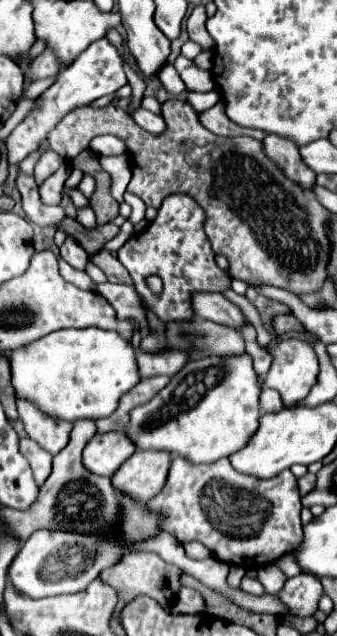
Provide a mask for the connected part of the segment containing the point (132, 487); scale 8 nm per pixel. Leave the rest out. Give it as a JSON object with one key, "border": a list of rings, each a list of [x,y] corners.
{"border":[[[137,450],[111,478],[113,488],[117,488],[119,492],[127,492],[127,496],[131,496],[133,500],[143,500],[149,502],[167,482],[167,474],[169,474],[169,466],[171,466],[171,454],[169,452],[161,452],[161,450]]]}

